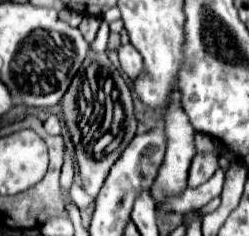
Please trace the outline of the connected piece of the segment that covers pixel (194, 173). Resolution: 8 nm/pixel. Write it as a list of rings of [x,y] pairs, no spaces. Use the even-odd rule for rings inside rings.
[[[197,154],[191,162],[191,168],[189,168],[189,178],[187,178],[187,186],[189,188],[197,188],[201,186],[203,182],[207,182],[215,170],[219,168],[219,162],[213,154]]]

